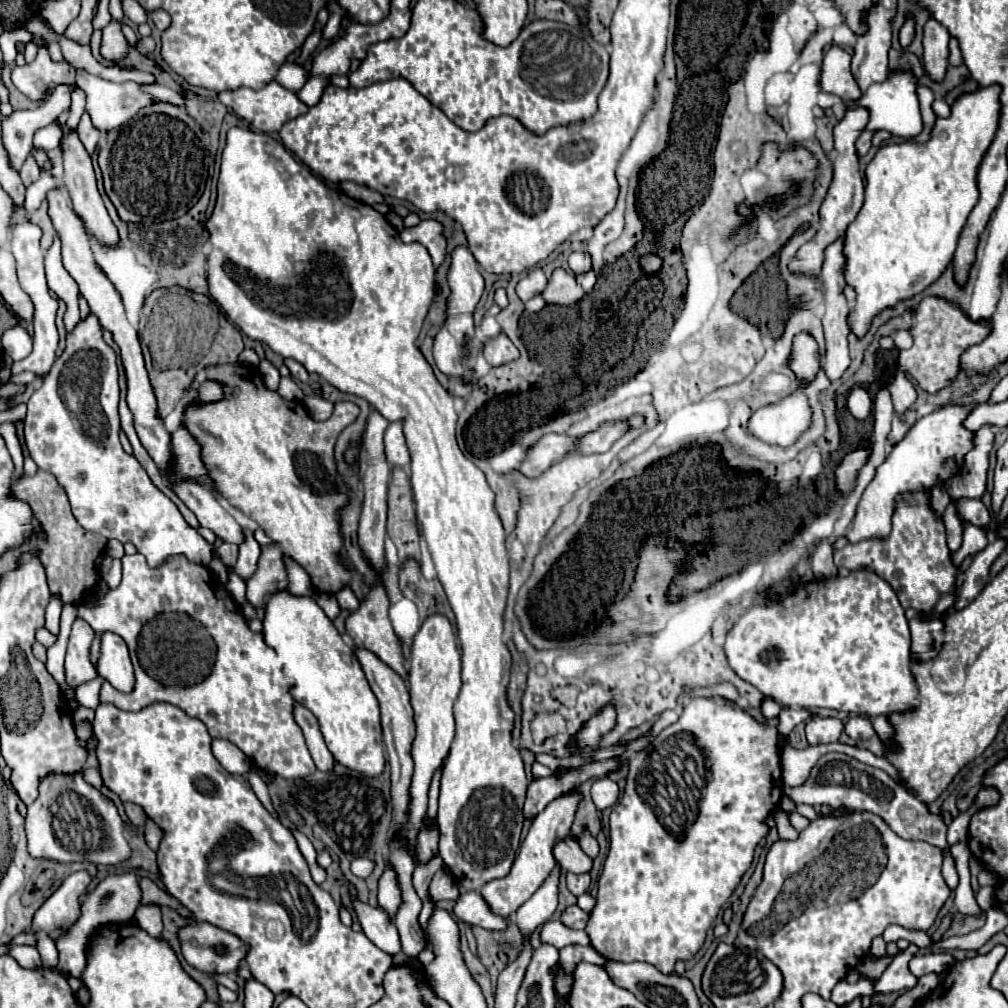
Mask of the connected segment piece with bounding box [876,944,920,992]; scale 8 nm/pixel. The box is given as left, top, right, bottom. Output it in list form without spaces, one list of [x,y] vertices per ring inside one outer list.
[[[910,944],[902,954],[898,954],[892,964],[886,968],[882,978],[876,982],[876,992],[894,992],[902,988],[914,988],[918,984],[918,978],[914,978],[908,972],[908,960],[916,956],[920,948],[916,944]]]

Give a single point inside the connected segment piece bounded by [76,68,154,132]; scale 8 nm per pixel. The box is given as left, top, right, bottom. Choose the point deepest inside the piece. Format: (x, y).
(110, 105)

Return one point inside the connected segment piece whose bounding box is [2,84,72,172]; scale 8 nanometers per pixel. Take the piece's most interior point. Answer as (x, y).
(18, 129)

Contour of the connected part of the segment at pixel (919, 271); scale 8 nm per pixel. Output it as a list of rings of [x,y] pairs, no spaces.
[[[990,84],[990,88],[976,88],[972,92],[964,92],[960,94],[952,106],[950,106],[950,116],[948,118],[936,118],[932,132],[928,136],[926,142],[902,142],[902,144],[886,144],[882,146],[874,160],[868,164],[866,168],[866,194],[864,194],[864,206],[862,212],[858,212],[856,220],[850,224],[850,228],[846,230],[846,242],[844,242],[844,252],[846,252],[846,282],[856,286],[858,292],[858,300],[854,306],[854,312],[848,316],[848,322],[852,324],[856,334],[864,334],[868,328],[868,322],[872,320],[874,314],[878,314],[884,306],[894,306],[898,300],[910,298],[914,294],[918,294],[920,290],[924,290],[926,286],[930,286],[934,280],[938,280],[938,276],[946,270],[948,262],[954,256],[954,248],[958,244],[958,236],[972,212],[972,208],[978,202],[978,164],[982,164],[982,156],[986,156],[986,148],[990,148],[990,140],[994,140],[994,132],[998,130],[998,116],[1002,116],[1002,104],[998,104],[998,96],[1002,94],[1002,88],[998,88],[998,84]]]

